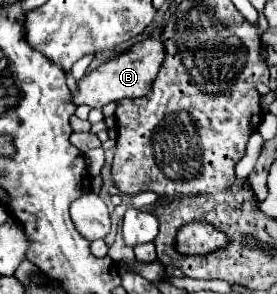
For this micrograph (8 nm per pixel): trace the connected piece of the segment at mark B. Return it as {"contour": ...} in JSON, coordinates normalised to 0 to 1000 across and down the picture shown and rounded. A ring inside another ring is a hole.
{"contour":[[[549,122],[534,136],[513,136],[484,150],[462,177],[375,211],[325,252],[282,272],[282,313],[267,320],[267,354],[318,354],[325,367],[368,367],[390,347],[419,347],[440,333],[505,333],[527,327],[549,306],[549,279],[563,272],[563,252],[592,211],[592,150],[578,122]]]}

